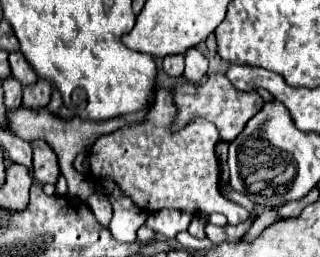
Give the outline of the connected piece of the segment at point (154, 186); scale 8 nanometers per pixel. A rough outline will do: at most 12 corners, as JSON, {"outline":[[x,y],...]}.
{"outline":[[160,87],[90,147],[90,177],[152,213],[252,219],[220,193],[218,129]]}

